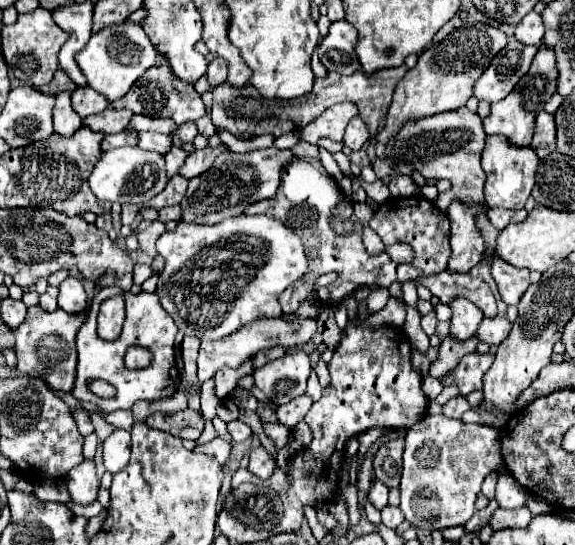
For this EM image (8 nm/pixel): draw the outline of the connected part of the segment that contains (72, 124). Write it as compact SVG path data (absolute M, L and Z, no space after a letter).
M70 92L56 94L52 116L54 116L54 132L60 136L72 136L82 126L82 118L74 112L70 104Z

